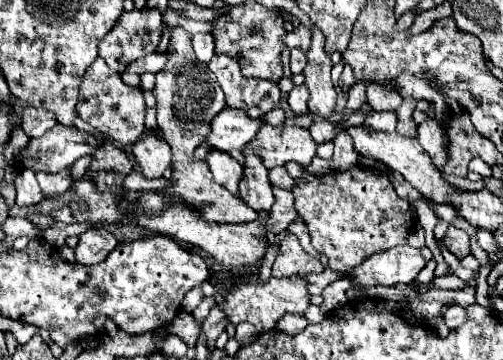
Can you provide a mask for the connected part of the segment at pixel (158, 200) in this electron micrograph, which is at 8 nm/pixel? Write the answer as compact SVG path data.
M175 27L173 31L173 53L169 55L167 65L163 71L157 73L157 85L153 89L153 95L157 99L157 123L165 137L165 141L173 149L173 187L163 189L161 193L143 193L139 199L139 209L145 213L161 213L171 199L181 199L195 207L203 217L207 217L211 223L247 223L257 219L257 211L249 209L237 195L231 195L221 185L213 183L213 177L209 173L209 167L205 161L195 161L193 151L197 145L201 145L209 133L209 121L225 109L225 95L213 77L209 73L209 67L205 63L199 63L193 47L191 47L191 35L183 27Z

